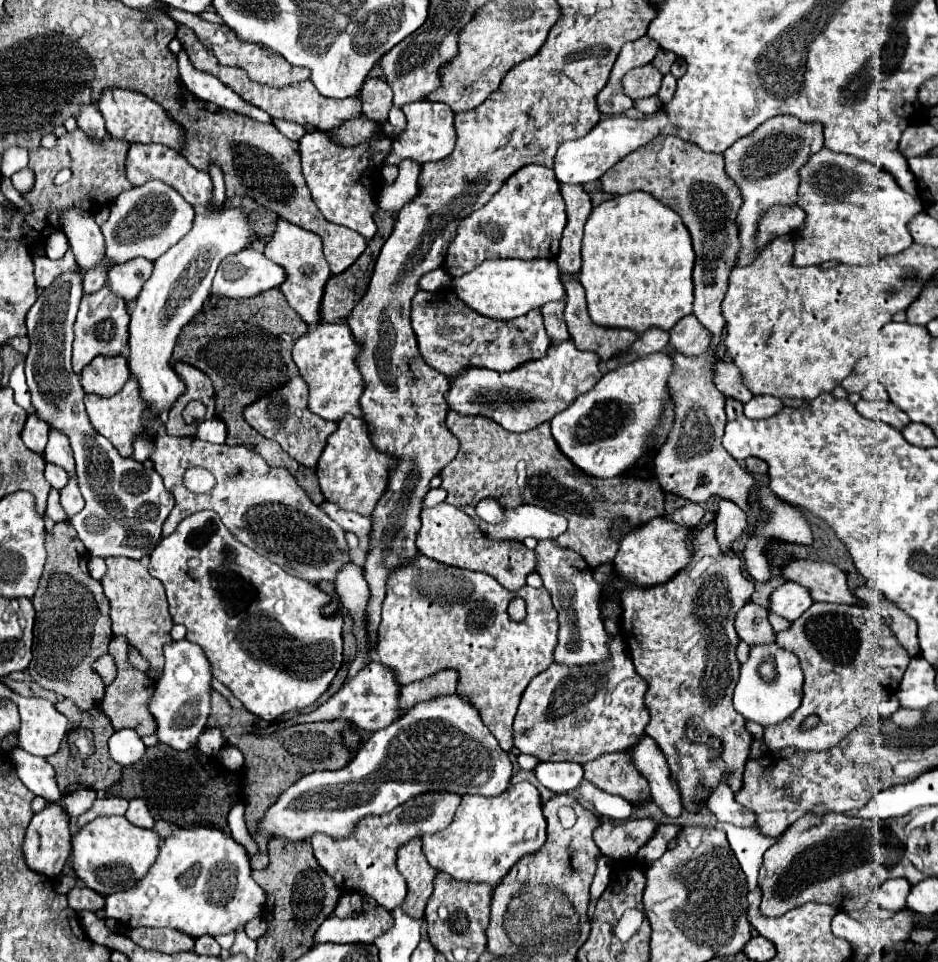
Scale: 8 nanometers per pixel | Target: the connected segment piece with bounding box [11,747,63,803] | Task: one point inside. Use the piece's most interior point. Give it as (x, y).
(36, 773)

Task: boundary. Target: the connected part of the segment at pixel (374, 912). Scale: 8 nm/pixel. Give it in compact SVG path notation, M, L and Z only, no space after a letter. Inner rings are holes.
M375 907L371 911L365 911L349 919L339 919L331 915L321 923L313 941L315 945L317 943L373 943L373 939L379 937L391 925L393 925L391 913L383 907Z

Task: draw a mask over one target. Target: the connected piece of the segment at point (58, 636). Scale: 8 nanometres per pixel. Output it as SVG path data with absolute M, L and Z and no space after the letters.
M61 521L45 533L47 563L39 589L31 599L37 615L33 629L33 659L27 671L35 683L71 699L81 711L87 711L97 707L105 693L105 685L91 669L91 663L107 653L109 641L113 639L109 601L103 595L101 583L89 577L89 551L79 541L73 525Z

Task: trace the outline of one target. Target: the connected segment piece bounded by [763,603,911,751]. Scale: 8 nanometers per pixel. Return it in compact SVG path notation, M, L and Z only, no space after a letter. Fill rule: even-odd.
M813 603L797 621L791 623L787 631L777 633L777 643L783 649L797 653L805 671L805 683L801 705L793 713L793 717L789 717L789 721L783 721L781 725L769 725L769 729L765 729L763 741L769 749L797 747L801 751L823 751L837 745L869 715L869 697L875 695L875 691L897 691L897 685L901 683L901 677L911 661L909 653L905 653L905 647L897 641L897 637L893 637L887 621L877 611L859 605ZM809 715L817 715L819 723L811 729L803 729L803 721Z

